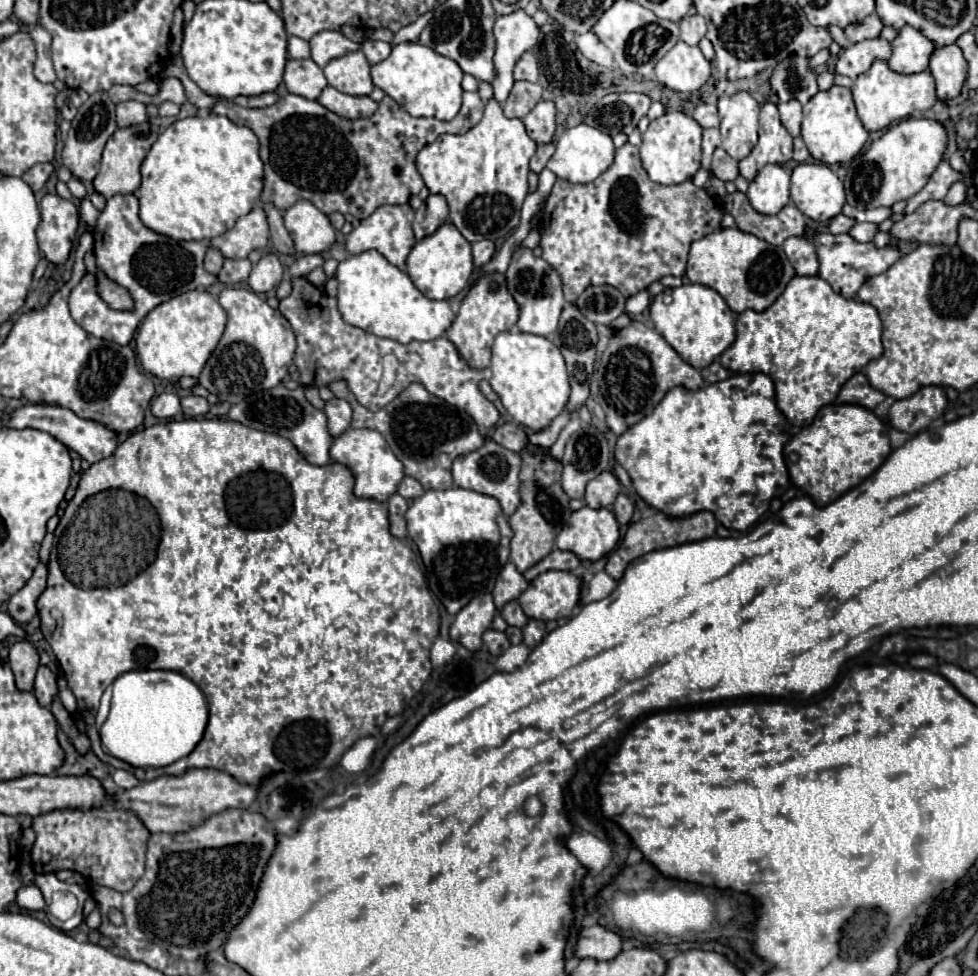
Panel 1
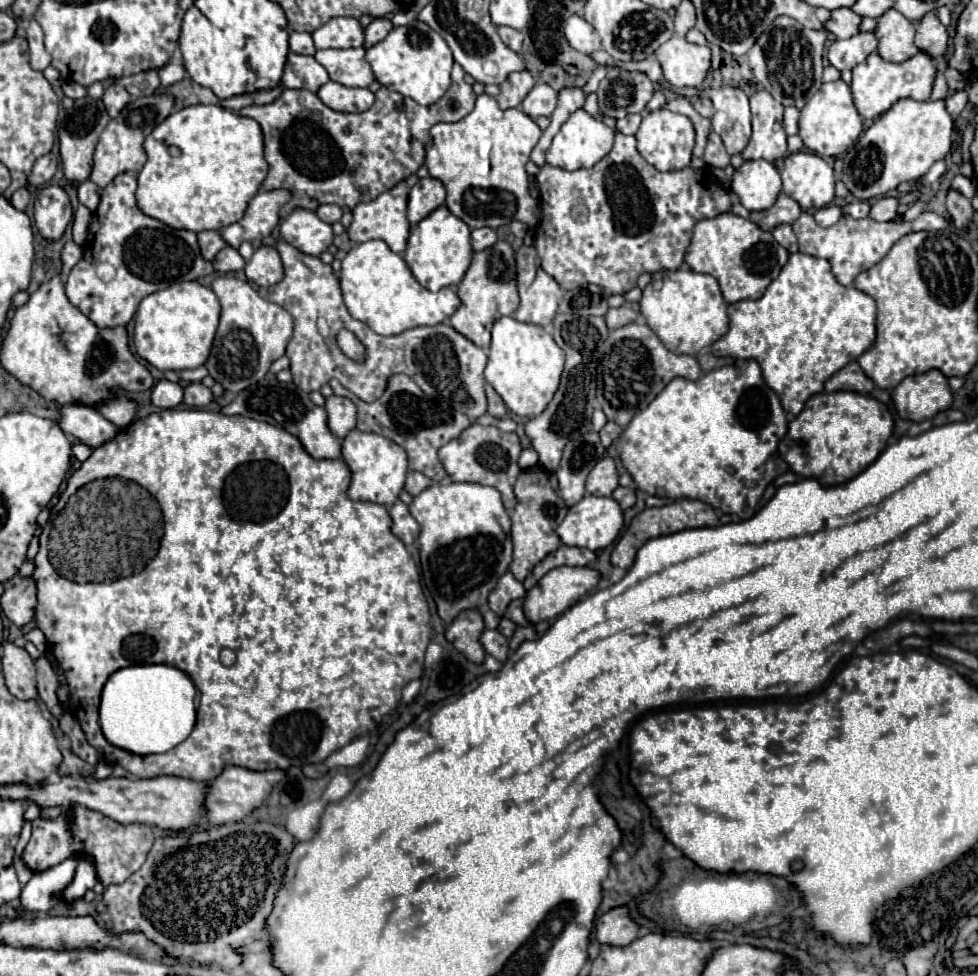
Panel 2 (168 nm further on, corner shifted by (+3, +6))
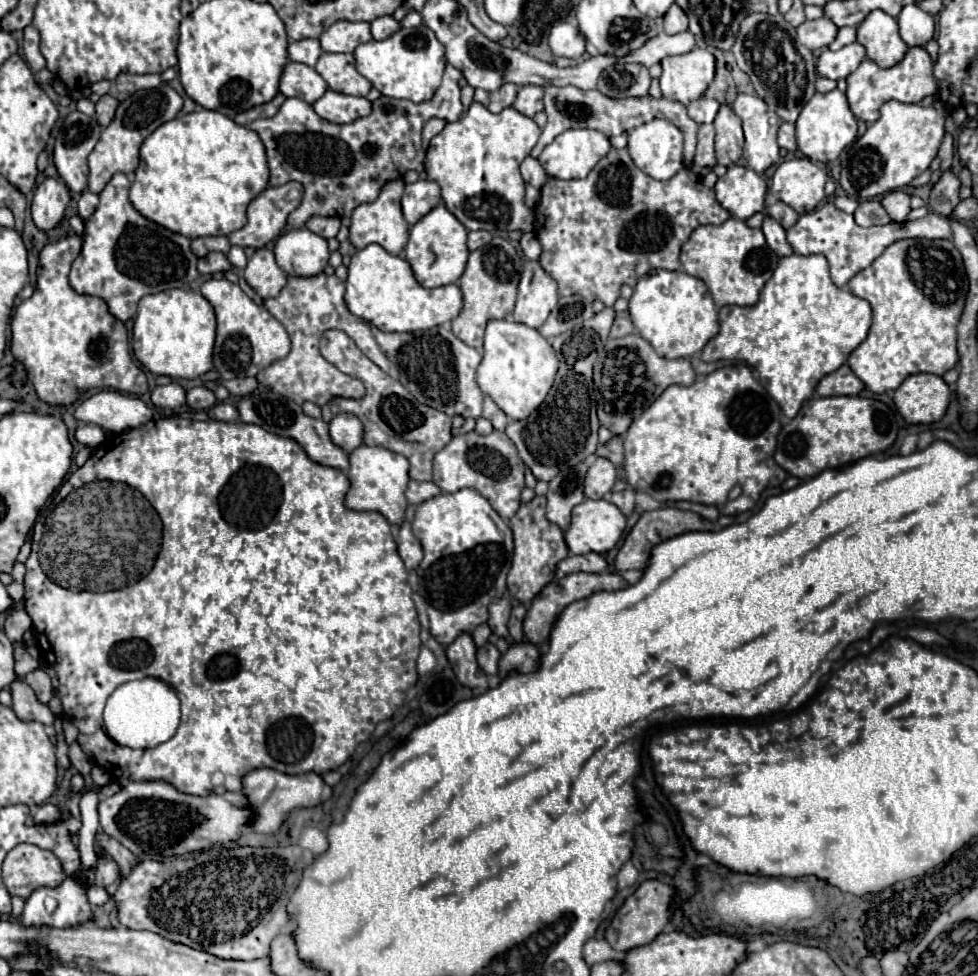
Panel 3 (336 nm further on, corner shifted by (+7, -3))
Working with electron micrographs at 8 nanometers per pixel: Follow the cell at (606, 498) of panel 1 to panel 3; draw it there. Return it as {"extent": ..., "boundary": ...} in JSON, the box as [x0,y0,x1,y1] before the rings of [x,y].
{"extent":[585,458,617,500],"boundary":[[[597,458],[589,466],[589,472],[585,478],[585,496],[593,498],[593,500],[603,498],[607,492],[613,490],[615,478],[617,478],[615,466],[605,458]]]}

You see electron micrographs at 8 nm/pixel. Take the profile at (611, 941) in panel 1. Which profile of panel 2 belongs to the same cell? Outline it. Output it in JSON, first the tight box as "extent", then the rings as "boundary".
{"extent":[595,905,639,945],"boundary":[[[627,905],[615,907],[599,917],[599,925],[595,927],[595,935],[603,945],[629,945],[637,937],[639,925],[631,919],[631,911]]]}

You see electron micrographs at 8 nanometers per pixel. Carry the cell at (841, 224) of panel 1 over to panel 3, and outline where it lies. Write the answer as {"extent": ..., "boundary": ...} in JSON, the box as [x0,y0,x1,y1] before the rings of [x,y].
{"extent":[853,200,893,226],"boundary":[[[879,200],[861,202],[853,216],[855,216],[855,222],[859,226],[883,226],[883,224],[891,224],[893,222],[887,216],[887,212],[883,210],[883,206],[879,206]]]}

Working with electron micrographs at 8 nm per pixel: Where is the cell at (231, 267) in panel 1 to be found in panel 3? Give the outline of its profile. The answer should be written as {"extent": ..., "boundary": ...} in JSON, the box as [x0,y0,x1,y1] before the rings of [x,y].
{"extent":[199,252,231,276],"boundary":[[[211,252],[207,254],[205,258],[199,260],[199,272],[205,274],[205,276],[213,276],[213,274],[221,274],[221,272],[227,272],[231,270],[231,262],[227,260],[225,254],[221,252]]]}

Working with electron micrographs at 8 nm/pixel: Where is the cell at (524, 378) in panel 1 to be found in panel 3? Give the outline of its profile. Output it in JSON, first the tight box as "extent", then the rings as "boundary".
{"extent":[477,320,557,420],"boundary":[[[495,320],[485,330],[485,354],[477,368],[477,386],[511,420],[525,420],[545,400],[557,374],[557,358],[551,344],[529,326],[513,320]]]}

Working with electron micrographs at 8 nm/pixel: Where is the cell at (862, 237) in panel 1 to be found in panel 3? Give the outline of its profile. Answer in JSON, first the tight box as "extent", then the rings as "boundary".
{"extent":[881,190,911,222],"boundary":[[[895,190],[891,194],[885,194],[881,198],[881,206],[891,216],[891,220],[903,222],[905,216],[909,214],[909,210],[911,210],[911,206],[909,206],[909,194],[903,192],[903,190]]]}

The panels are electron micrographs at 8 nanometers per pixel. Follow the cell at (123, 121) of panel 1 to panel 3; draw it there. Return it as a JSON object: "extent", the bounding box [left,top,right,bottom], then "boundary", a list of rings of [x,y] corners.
{"extent":[97,96,119,128],"boundary":[[[101,96],[101,100],[97,102],[97,122],[99,122],[103,128],[111,124],[117,106],[119,106],[119,100],[115,100],[113,96]]]}

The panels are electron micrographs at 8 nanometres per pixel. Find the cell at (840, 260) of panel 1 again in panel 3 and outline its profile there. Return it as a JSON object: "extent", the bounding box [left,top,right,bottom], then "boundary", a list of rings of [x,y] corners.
{"extent":[787,202,953,288],"boundary":[[[827,202],[825,206],[813,210],[811,214],[803,214],[799,216],[797,224],[791,226],[787,230],[787,240],[793,246],[795,254],[801,256],[811,256],[811,254],[823,254],[829,262],[831,268],[831,278],[837,286],[845,288],[847,282],[861,270],[869,268],[873,264],[875,258],[879,258],[887,246],[891,246],[897,240],[903,238],[945,238],[951,240],[953,232],[951,232],[951,222],[947,216],[929,212],[925,218],[921,220],[913,220],[913,222],[893,222],[887,226],[857,226],[851,214],[845,214],[841,210],[837,210],[831,202]]]}

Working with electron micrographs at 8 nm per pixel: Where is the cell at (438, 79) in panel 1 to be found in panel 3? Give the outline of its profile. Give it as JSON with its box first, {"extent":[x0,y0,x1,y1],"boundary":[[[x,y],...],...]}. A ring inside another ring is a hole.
{"extent":[353,14,445,104],"boundary":[[[407,14],[401,20],[401,30],[391,34],[387,40],[371,40],[363,46],[359,46],[353,56],[357,70],[371,80],[371,84],[385,96],[391,98],[405,98],[415,104],[427,102],[435,96],[437,88],[441,86],[441,76],[445,70],[445,48],[443,44],[435,38],[433,30],[429,30],[425,24],[421,24],[419,14]],[[417,26],[417,28],[409,28]]]}

